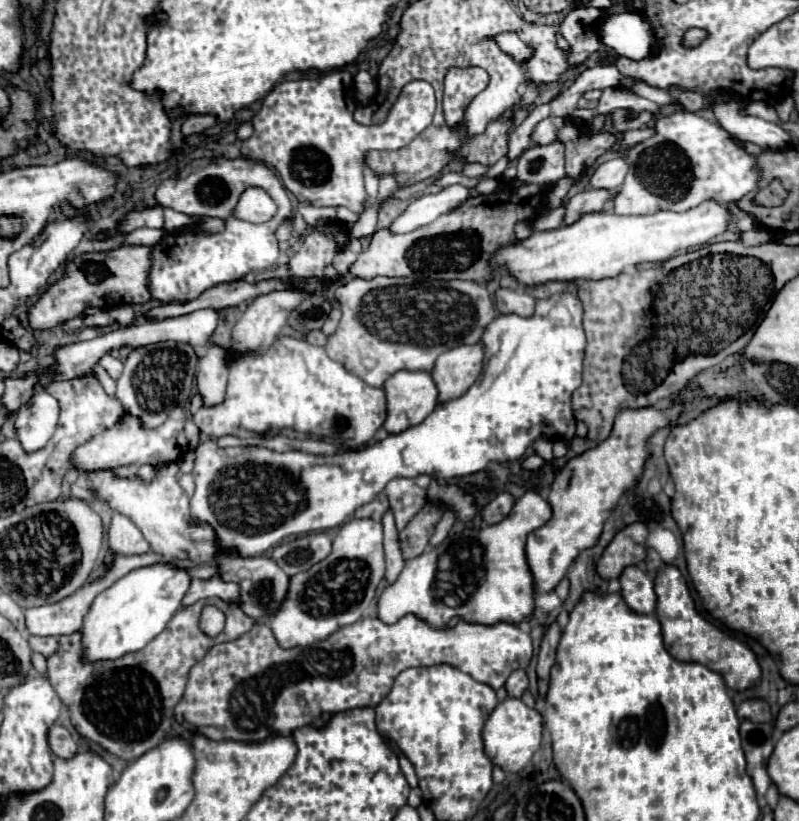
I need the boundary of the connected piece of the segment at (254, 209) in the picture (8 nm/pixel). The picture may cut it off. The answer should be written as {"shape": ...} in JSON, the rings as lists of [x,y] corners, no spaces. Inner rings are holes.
{"shape":[[[259,187],[247,189],[235,209],[235,217],[249,223],[265,223],[277,213],[275,201]]]}

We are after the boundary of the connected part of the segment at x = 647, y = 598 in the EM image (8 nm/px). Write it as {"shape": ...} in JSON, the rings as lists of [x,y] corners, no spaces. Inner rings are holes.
{"shape":[[[631,565],[623,571],[623,577],[619,577],[619,581],[621,581],[621,595],[635,613],[655,613],[657,607],[655,583],[643,569]]]}

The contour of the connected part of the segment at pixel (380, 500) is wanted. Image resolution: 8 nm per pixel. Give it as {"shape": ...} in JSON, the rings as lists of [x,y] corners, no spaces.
{"shape":[[[377,497],[377,499],[373,499],[371,503],[361,505],[361,507],[353,513],[353,517],[355,517],[355,519],[373,519],[373,521],[381,521],[381,517],[385,515],[387,509],[389,509],[387,497]]]}

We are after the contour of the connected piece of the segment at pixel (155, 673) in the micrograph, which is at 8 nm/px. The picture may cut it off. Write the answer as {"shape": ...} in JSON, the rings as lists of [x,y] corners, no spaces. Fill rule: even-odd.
{"shape":[[[219,597],[201,599],[189,607],[181,607],[167,627],[149,641],[143,649],[127,653],[119,659],[83,661],[81,631],[59,637],[59,649],[47,657],[47,677],[61,701],[69,707],[71,723],[79,735],[99,743],[109,753],[121,759],[137,759],[157,747],[171,731],[173,707],[179,703],[189,669],[221,641],[237,639],[255,625],[255,619],[245,615],[237,603],[227,603]],[[205,605],[217,605],[225,617],[225,631],[217,637],[207,637],[199,631],[199,613]]]}

